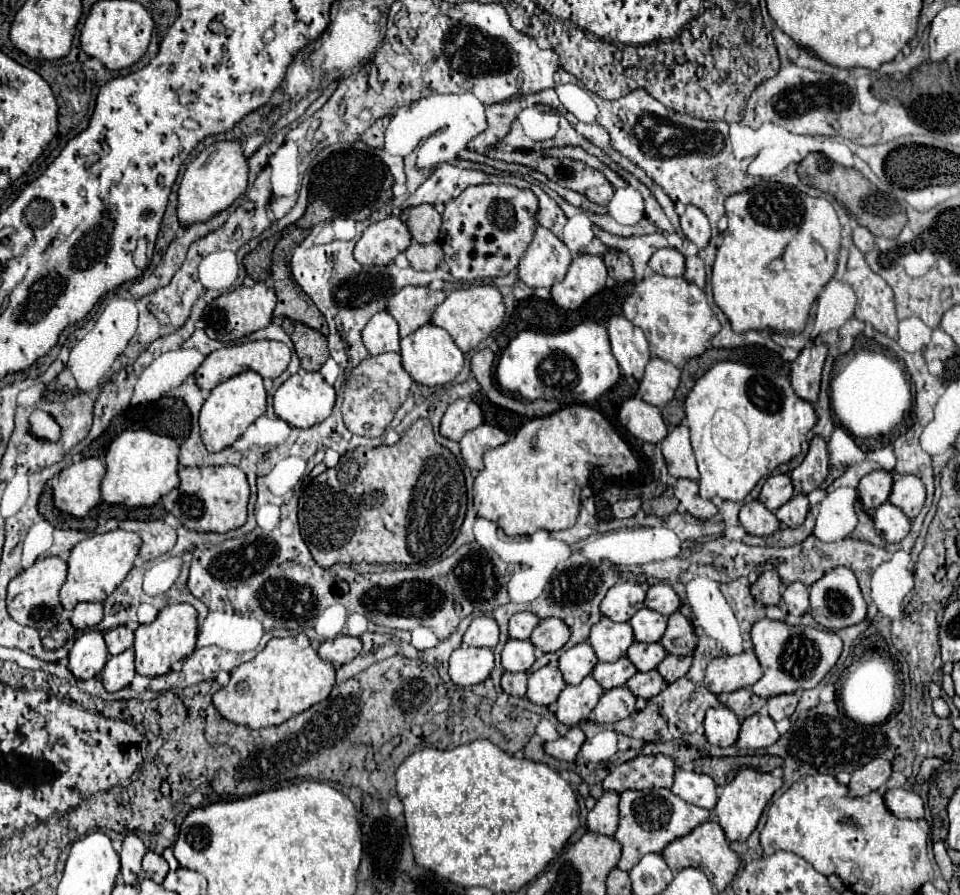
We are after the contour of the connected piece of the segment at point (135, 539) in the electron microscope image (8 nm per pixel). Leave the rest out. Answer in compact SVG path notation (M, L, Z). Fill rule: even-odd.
M111 530L105 534L95 534L79 542L67 560L69 574L61 588L61 604L65 610L73 610L79 602L103 602L129 574L133 562L141 548L141 536L129 530Z

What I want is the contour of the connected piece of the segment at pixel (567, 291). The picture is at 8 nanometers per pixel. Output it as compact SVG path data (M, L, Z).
M579 254L573 258L567 276L551 288L552 301L563 310L575 310L593 294L605 288L607 268L601 256Z

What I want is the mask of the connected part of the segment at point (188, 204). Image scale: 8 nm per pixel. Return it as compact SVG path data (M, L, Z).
M229 140L217 142L205 148L187 166L177 196L177 218L185 226L207 222L219 212L227 210L245 190L247 190L247 158L243 156L241 144Z

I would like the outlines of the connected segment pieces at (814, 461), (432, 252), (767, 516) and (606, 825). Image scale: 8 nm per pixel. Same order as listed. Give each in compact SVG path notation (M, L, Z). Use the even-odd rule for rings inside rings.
M821 436L811 440L809 452L805 460L791 472L791 482L795 494L809 494L819 488L829 474L829 458L827 458L827 444Z
M411 242L411 246L405 250L405 256L415 270L435 270L443 262L443 250L437 242L433 244Z
M759 500L743 504L743 508L739 510L739 522L747 530L747 534L753 536L769 536L781 526L775 514L765 506L761 506Z
M607 790L587 816L587 830L613 836L619 826L619 792Z

